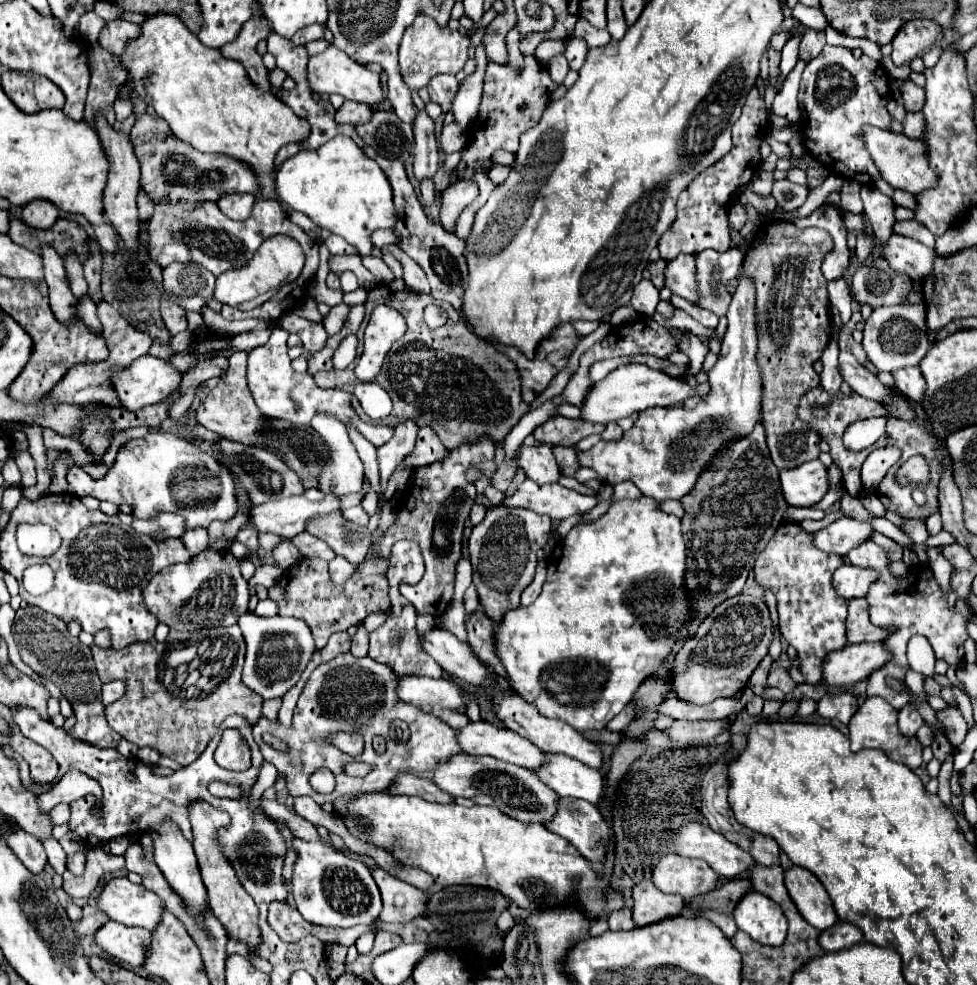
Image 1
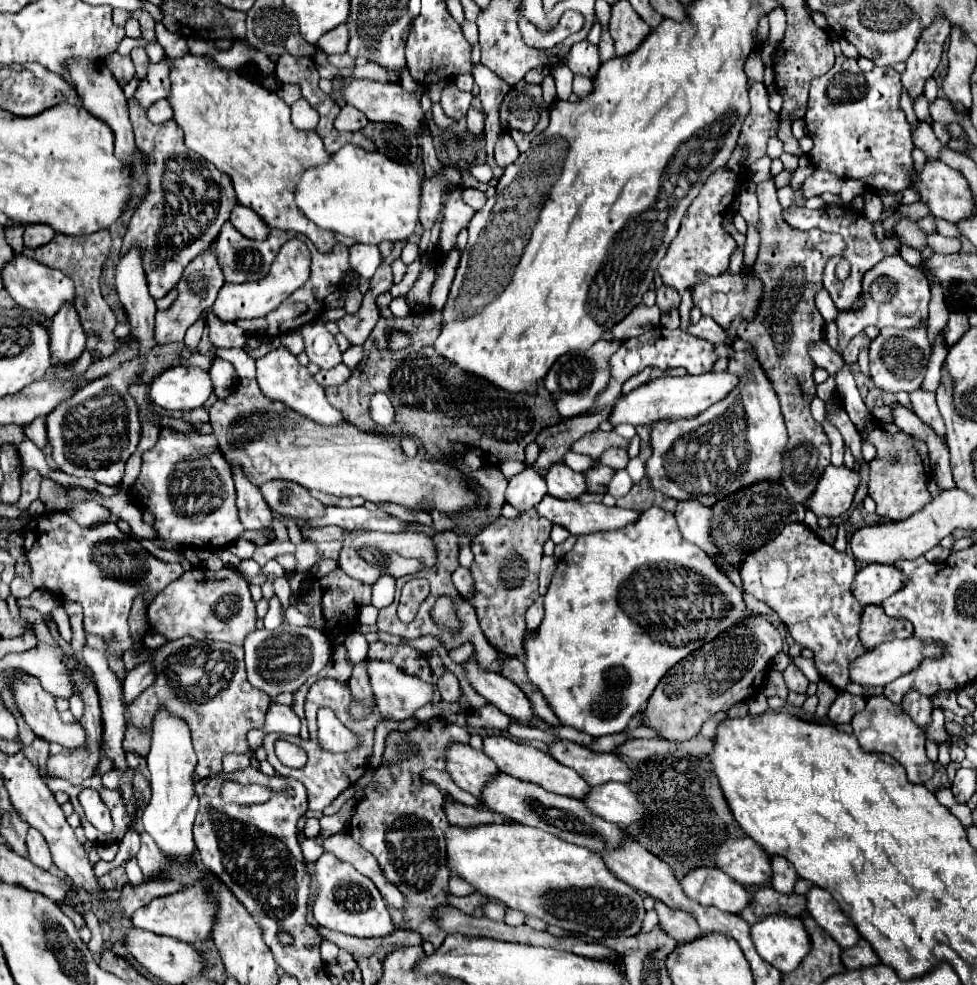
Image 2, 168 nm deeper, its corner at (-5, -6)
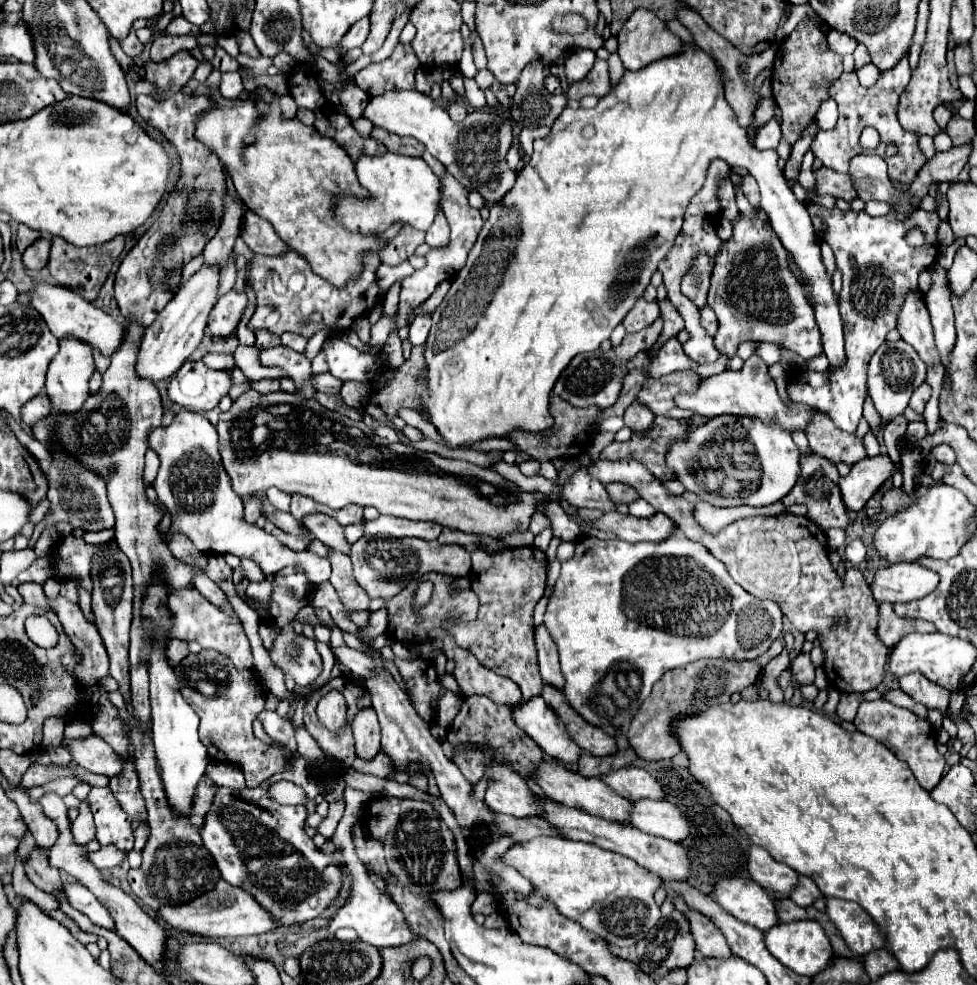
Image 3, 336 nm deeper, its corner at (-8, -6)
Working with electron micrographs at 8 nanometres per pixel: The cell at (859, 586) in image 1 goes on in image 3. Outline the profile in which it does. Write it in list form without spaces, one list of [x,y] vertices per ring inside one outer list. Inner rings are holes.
[[[893,563],[889,567],[879,567],[875,571],[871,593],[877,603],[901,603],[913,601],[935,591],[939,575],[917,563]]]

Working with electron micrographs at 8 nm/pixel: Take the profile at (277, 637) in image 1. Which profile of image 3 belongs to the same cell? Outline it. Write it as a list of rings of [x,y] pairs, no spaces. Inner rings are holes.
[[[289,625],[281,629],[277,639],[273,641],[273,647],[267,653],[273,659],[277,655],[293,655],[293,659],[287,659],[287,665],[277,663],[277,667],[281,667],[287,675],[291,675],[295,679],[295,683],[301,687],[307,687],[309,683],[313,683],[315,677],[323,669],[315,639],[295,633],[293,627],[289,627]]]

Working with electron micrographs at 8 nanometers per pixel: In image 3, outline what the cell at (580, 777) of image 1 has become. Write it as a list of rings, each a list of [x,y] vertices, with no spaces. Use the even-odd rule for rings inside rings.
[[[635,799],[629,809],[629,823],[649,835],[683,841],[689,835],[689,823],[683,813],[667,803],[653,799]]]

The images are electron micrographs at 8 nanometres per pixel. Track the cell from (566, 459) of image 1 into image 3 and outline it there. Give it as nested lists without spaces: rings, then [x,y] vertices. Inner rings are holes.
[[[607,483],[605,489],[607,489],[607,493],[609,493],[609,497],[613,501],[625,501],[625,503],[629,503],[629,501],[633,501],[633,499],[639,497],[635,493],[635,489],[629,487],[629,485],[625,485],[625,483]]]

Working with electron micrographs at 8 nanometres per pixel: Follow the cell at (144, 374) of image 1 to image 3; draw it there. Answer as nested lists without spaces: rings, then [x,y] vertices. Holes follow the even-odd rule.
[[[185,361],[171,377],[167,397],[189,411],[209,411],[229,393],[229,385],[231,379],[225,371],[209,369],[201,361]]]

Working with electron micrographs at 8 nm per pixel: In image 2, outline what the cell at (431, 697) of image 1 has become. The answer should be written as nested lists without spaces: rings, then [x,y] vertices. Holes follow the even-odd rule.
[[[368,659],[366,671],[384,719],[404,721],[432,699],[432,687],[428,683],[402,673],[392,663]]]

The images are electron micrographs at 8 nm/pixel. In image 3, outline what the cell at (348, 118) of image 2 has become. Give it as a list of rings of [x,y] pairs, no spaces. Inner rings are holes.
[[[349,83],[343,91],[341,91],[341,105],[343,105],[343,111],[349,119],[359,119],[363,117],[363,109],[369,101],[369,95],[359,89],[355,83]]]

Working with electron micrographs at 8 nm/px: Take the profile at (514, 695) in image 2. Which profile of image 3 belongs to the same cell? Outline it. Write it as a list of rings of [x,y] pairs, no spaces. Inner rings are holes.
[[[537,695],[527,701],[521,699],[511,707],[511,715],[517,727],[523,729],[547,755],[563,763],[579,759],[581,749],[567,735],[567,729],[559,723],[559,717],[551,711],[551,707],[547,707],[543,697]]]

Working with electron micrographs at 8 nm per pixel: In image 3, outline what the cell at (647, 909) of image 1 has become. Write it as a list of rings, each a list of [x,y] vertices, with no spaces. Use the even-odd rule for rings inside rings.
[[[687,911],[685,913],[689,925],[691,925],[691,935],[695,939],[697,949],[705,957],[731,957],[731,949],[727,947],[727,941],[723,939],[723,933],[701,913],[697,911]]]

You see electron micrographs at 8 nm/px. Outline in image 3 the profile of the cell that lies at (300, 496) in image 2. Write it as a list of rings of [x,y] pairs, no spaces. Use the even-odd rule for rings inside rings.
[[[311,513],[303,517],[303,525],[325,545],[349,555],[349,543],[343,537],[343,527],[333,517],[323,513]]]

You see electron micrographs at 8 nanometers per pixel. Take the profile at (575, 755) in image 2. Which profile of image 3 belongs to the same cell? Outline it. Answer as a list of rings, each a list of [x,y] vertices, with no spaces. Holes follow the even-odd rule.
[[[621,767],[601,775],[601,781],[625,799],[661,799],[663,789],[655,777],[641,767]]]

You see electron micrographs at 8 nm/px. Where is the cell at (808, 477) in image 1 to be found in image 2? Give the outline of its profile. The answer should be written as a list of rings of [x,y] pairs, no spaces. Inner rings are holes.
[[[828,465],[816,487],[816,493],[808,501],[808,507],[818,517],[840,517],[850,509],[860,481],[862,475],[858,471],[848,469],[846,465]]]

